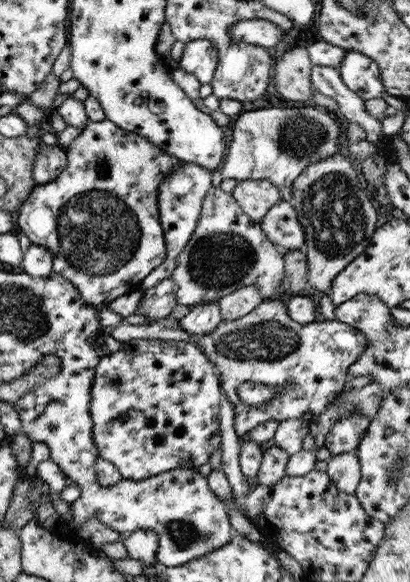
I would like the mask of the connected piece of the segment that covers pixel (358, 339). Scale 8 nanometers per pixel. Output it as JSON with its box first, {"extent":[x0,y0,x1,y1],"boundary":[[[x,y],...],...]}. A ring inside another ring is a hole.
{"extent":[112,299,368,437],"boundary":[[[266,299],[258,304],[254,310],[248,314],[225,321],[223,318],[218,326],[205,335],[188,334],[179,327],[176,319],[166,317],[160,322],[152,324],[126,324],[118,325],[112,329],[112,338],[119,340],[122,344],[125,341],[135,339],[160,339],[182,341],[185,343],[197,342],[204,356],[215,366],[219,377],[219,388],[231,404],[233,412],[233,429],[240,437],[247,433],[257,424],[266,421],[283,421],[288,419],[315,419],[320,412],[327,408],[327,404],[338,395],[345,387],[348,379],[347,368],[358,360],[358,357],[367,348],[368,339],[358,329],[353,329],[347,324],[338,322],[338,320],[324,320],[300,324],[294,322],[286,316],[285,304],[276,299]],[[243,382],[260,383],[277,388],[277,394],[268,402],[263,402],[259,406],[249,406],[242,404],[237,395],[237,388]]]}

